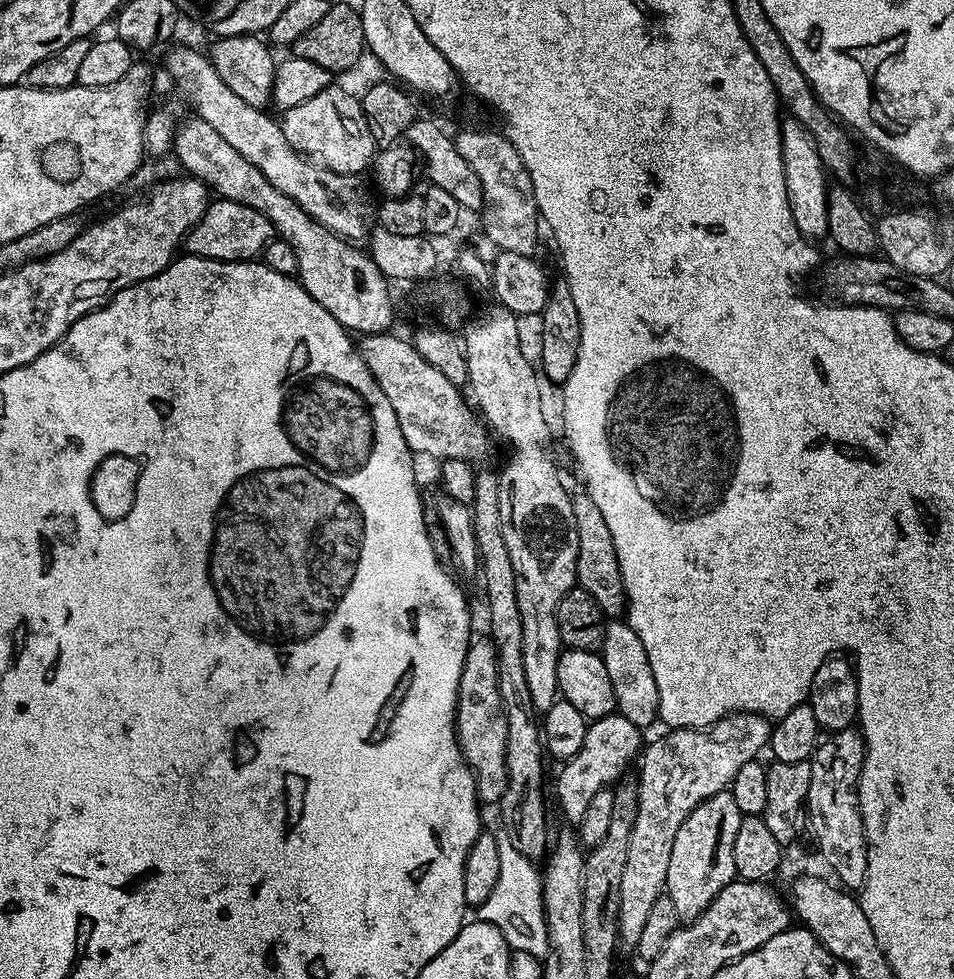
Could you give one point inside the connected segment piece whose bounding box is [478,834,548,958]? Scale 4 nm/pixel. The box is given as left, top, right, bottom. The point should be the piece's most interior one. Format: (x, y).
(516, 906)

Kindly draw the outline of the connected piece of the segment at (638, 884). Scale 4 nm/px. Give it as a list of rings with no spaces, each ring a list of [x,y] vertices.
[[[734,712],[730,716],[724,716],[721,720],[715,720],[708,728],[674,728],[665,731],[665,736],[660,736],[652,745],[643,749],[642,755],[639,757],[640,776],[636,780],[636,789],[638,790],[638,814],[634,818],[634,830],[630,834],[630,850],[626,850],[626,871],[622,873],[622,886],[618,893],[618,930],[620,931],[620,944],[626,946],[635,946],[638,938],[642,935],[642,930],[646,927],[646,921],[650,910],[654,907],[654,902],[658,902],[660,896],[666,892],[666,870],[670,870],[670,850],[674,850],[674,838],[678,838],[678,830],[682,826],[682,822],[686,822],[688,815],[695,810],[702,802],[706,802],[706,798],[710,798],[714,794],[725,791],[731,785],[734,774],[738,774],[738,770],[742,770],[742,766],[746,766],[746,762],[757,759],[761,754],[760,751],[767,749],[770,744],[773,725],[769,723],[765,717],[760,716],[756,712]]]

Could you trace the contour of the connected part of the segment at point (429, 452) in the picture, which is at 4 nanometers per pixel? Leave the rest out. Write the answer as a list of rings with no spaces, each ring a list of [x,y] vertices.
[[[364,334],[359,337],[358,347],[362,362],[374,374],[382,394],[394,406],[398,426],[402,426],[402,438],[417,457],[433,456],[436,462],[450,458],[462,458],[477,462],[488,452],[489,429],[474,411],[461,389],[446,378],[418,354],[411,339],[393,334]]]

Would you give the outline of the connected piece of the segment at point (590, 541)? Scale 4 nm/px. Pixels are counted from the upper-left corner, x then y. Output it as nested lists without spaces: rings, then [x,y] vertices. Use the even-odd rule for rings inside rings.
[[[580,490],[580,493],[575,493],[575,495],[572,496],[572,505],[574,506],[574,522],[578,530],[576,583],[582,590],[586,590],[586,594],[590,594],[590,598],[594,598],[594,602],[598,602],[598,606],[604,611],[605,617],[623,617],[626,612],[624,583],[622,582],[622,574],[618,566],[618,554],[614,550],[614,542],[610,538],[610,530],[607,528],[606,522],[602,518],[601,512],[598,511],[598,506],[594,506],[594,498],[590,498],[587,491]]]

